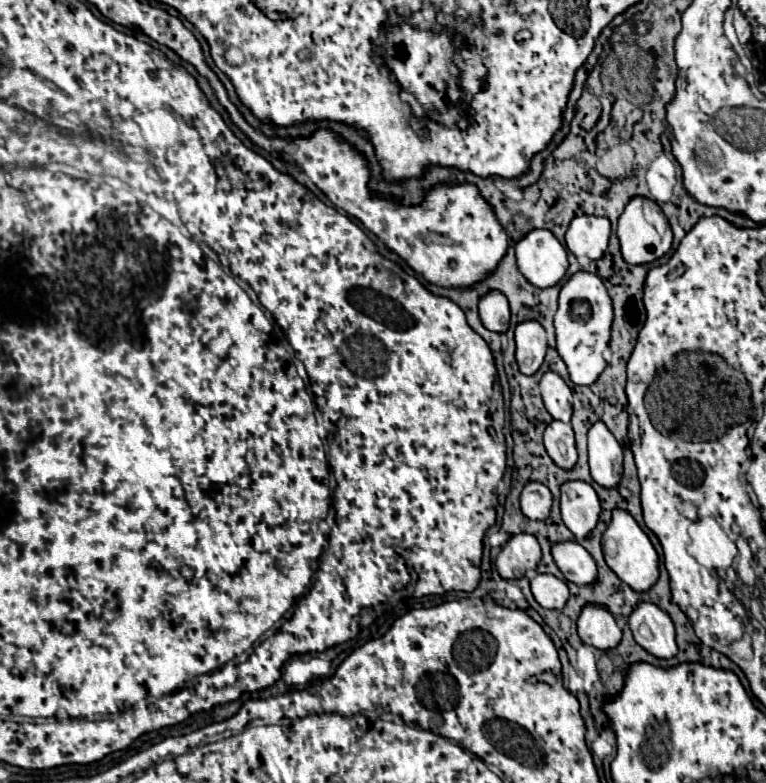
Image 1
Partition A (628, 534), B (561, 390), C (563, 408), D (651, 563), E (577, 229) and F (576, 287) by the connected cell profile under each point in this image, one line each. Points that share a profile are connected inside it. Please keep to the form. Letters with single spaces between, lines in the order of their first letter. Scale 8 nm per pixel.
A D
B C
E
F

